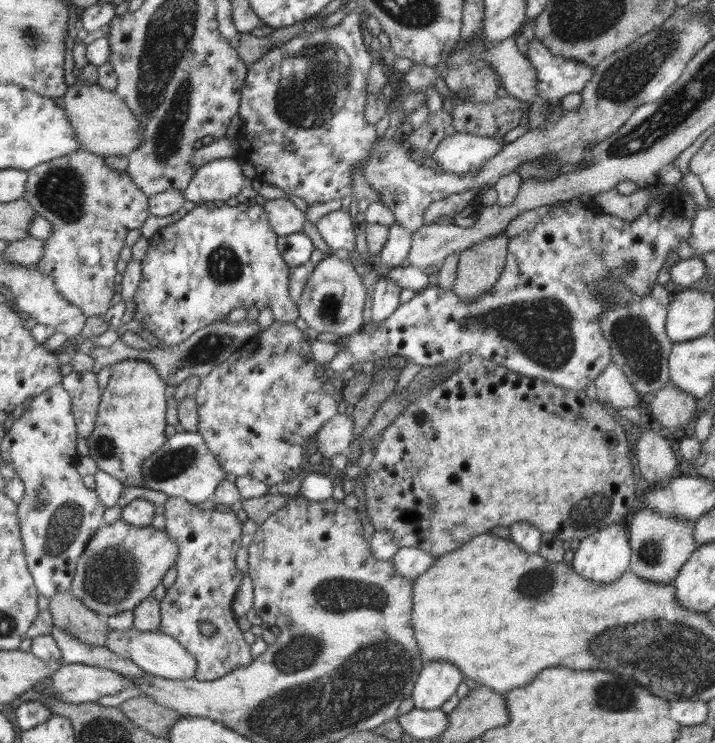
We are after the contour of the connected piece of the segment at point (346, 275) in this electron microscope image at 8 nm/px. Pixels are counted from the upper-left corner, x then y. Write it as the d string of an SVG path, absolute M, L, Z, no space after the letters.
M335 253L325 255L313 266L312 274L303 286L301 298L298 300L299 316L310 328L319 333L333 332L340 337L359 332L364 322L364 304L366 304L366 286L362 278L354 270L355 263L344 261Z

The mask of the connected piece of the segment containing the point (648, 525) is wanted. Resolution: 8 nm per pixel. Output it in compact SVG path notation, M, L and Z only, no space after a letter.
M641 508L630 524L631 559L628 570L641 579L661 584L672 584L679 570L696 550L694 523L688 519L661 515L659 512Z

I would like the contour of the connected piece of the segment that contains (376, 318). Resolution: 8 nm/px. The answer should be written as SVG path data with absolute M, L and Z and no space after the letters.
M390 277L378 279L373 287L370 322L380 326L399 307L401 288Z

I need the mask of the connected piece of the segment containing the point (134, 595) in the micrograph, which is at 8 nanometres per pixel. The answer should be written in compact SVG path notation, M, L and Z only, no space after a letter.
M117 519L113 524L102 525L86 544L85 551L78 557L77 579L71 584L70 592L102 616L133 611L162 583L164 574L175 566L177 556L178 545L166 531L152 526L135 527Z

